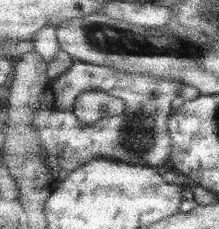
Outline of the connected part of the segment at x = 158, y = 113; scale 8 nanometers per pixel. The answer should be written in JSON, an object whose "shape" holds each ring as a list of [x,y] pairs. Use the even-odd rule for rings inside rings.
{"shape":[[[74,59],[74,65],[68,73],[57,79],[51,79],[48,83],[45,94],[40,100],[40,109],[35,114],[35,131],[39,135],[39,145],[45,155],[46,169],[52,176],[55,187],[65,182],[68,176],[77,172],[81,167],[87,165],[91,159],[119,159],[131,165],[141,165],[144,167],[153,167],[157,170],[165,170],[171,167],[171,155],[173,155],[173,140],[171,140],[171,128],[169,121],[175,111],[178,111],[179,103],[175,103],[177,97],[182,97],[183,89],[186,85],[176,82],[175,79],[163,80],[157,75],[141,75],[123,73],[108,67],[85,63]],[[91,91],[107,92],[113,97],[119,98],[126,104],[126,115],[102,119],[100,122],[89,125],[83,125],[80,122],[76,111],[78,98],[83,93]]]}

